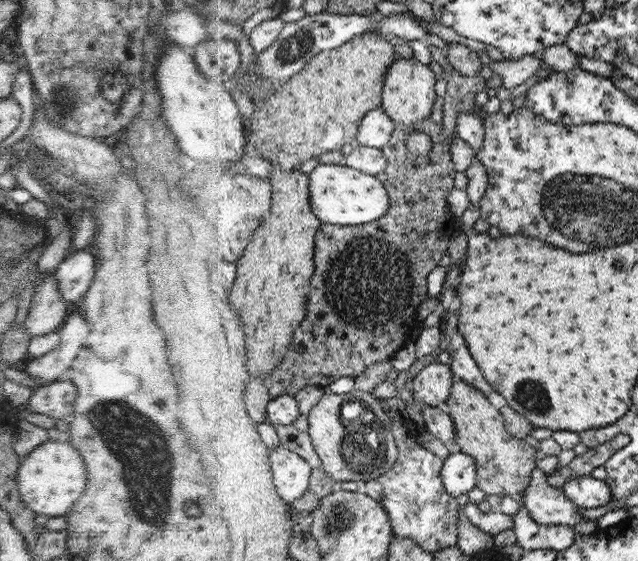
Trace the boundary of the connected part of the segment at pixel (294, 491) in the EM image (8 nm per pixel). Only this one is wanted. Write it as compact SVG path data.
M283 445L272 451L272 467L281 496L289 503L307 494L313 465L304 455Z

